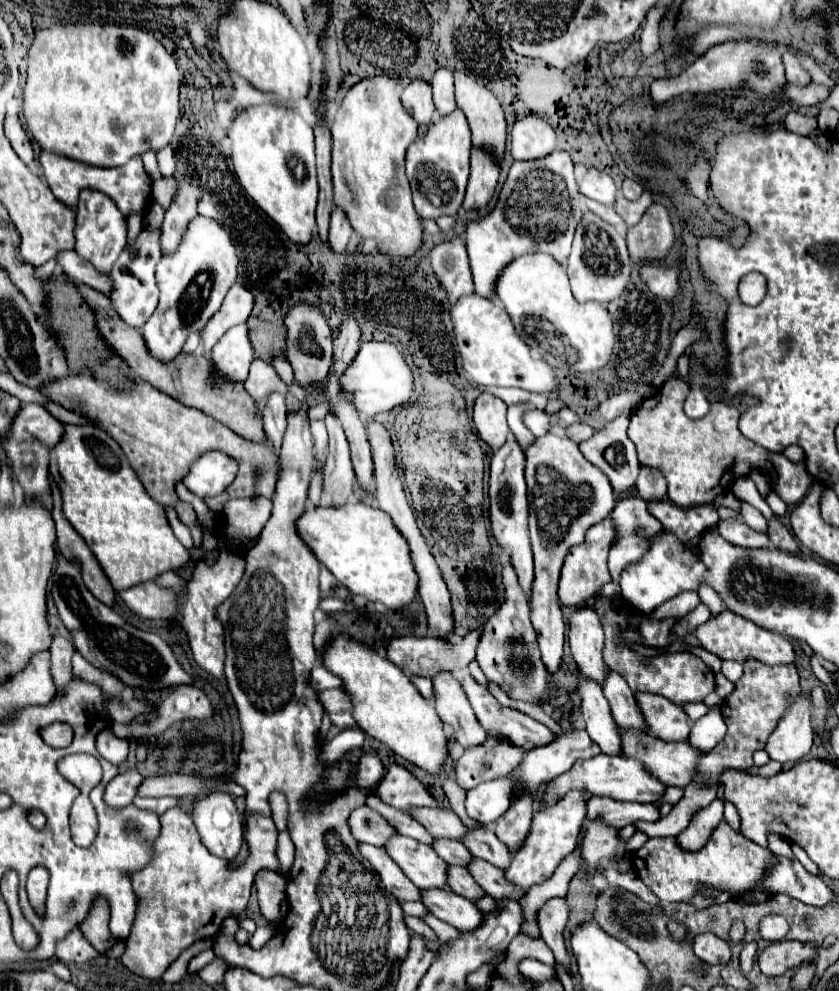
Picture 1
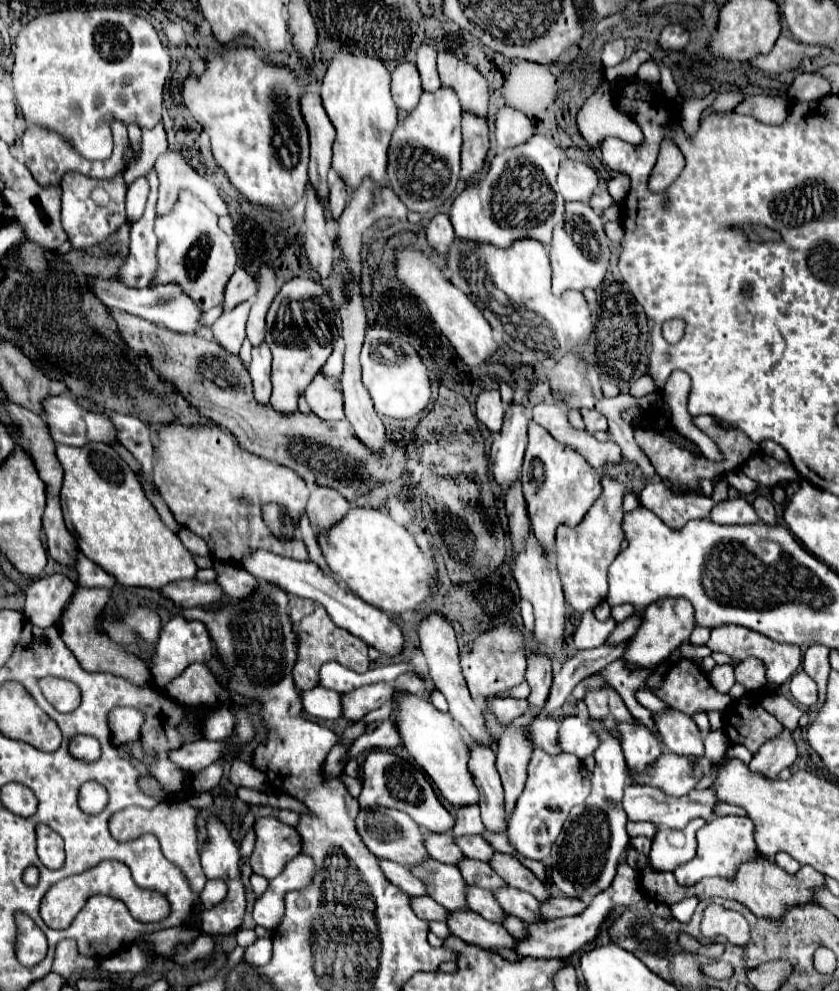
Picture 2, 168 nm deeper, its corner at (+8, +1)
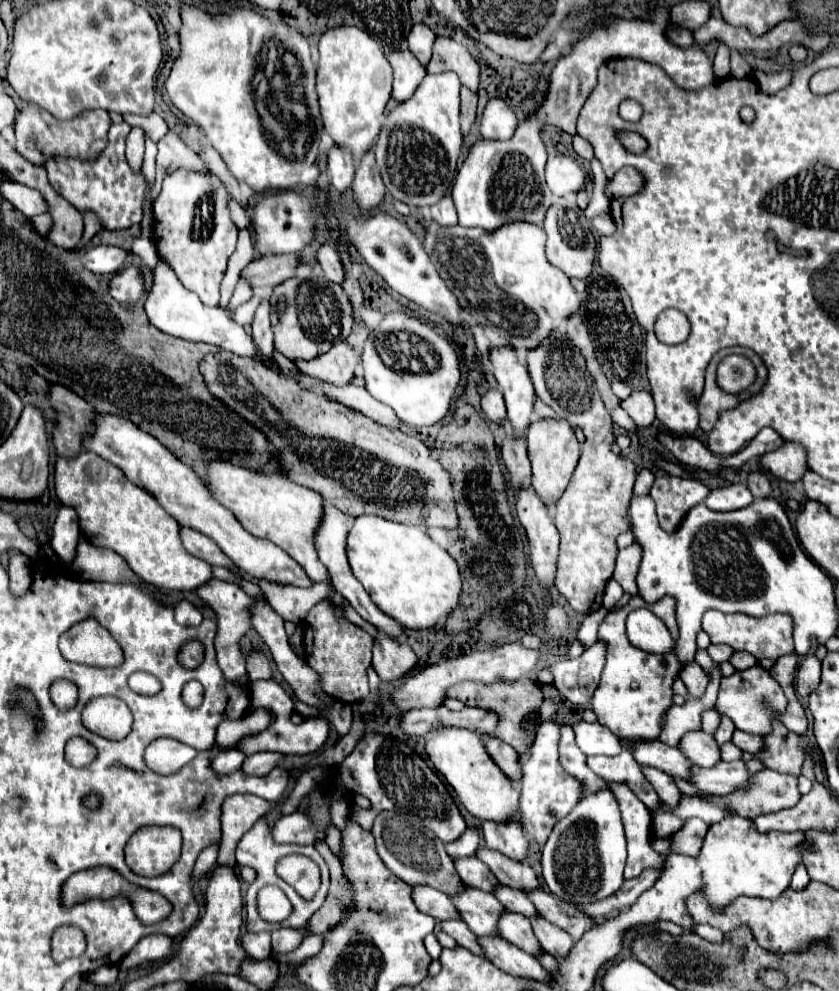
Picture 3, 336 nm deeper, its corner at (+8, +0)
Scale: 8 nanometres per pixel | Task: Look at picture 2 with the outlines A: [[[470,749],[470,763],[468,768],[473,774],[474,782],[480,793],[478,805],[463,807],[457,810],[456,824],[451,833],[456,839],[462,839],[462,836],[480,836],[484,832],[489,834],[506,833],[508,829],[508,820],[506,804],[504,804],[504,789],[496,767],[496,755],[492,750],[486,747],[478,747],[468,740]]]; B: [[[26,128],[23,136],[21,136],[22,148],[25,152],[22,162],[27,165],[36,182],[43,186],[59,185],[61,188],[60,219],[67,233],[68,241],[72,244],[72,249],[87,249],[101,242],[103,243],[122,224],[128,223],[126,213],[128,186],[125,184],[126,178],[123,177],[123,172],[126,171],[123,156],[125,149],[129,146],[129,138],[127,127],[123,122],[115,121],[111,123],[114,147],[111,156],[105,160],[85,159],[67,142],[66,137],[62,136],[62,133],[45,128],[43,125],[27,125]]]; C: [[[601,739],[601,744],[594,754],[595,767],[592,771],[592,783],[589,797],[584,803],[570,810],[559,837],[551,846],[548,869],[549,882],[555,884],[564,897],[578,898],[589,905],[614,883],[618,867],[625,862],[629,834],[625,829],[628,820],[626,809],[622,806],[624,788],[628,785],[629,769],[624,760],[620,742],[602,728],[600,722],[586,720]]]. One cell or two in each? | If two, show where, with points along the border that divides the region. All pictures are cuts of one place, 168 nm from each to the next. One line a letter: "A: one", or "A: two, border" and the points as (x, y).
A: two, border (478, 804), (479, 817), (484, 831)
B: two, border (122, 173), (97, 178), (79, 171), (67, 171), (58, 184)
C: one

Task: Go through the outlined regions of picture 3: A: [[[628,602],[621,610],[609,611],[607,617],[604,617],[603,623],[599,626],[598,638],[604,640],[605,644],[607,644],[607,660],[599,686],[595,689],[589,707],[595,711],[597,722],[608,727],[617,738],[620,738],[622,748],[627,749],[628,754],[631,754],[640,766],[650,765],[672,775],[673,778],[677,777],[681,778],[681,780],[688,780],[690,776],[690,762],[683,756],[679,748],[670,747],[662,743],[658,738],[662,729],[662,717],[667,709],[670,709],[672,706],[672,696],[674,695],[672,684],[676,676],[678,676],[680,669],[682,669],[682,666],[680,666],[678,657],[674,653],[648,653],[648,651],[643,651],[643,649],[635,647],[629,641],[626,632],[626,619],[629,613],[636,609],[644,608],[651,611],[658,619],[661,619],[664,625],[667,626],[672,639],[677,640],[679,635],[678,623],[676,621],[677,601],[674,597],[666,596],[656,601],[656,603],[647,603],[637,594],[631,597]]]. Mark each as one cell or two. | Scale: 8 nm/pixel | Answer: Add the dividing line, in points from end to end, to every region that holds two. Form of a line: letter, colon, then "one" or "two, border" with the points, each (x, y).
A: two, border (620, 738), (627, 737), (630, 740), (636, 738), (657, 738)

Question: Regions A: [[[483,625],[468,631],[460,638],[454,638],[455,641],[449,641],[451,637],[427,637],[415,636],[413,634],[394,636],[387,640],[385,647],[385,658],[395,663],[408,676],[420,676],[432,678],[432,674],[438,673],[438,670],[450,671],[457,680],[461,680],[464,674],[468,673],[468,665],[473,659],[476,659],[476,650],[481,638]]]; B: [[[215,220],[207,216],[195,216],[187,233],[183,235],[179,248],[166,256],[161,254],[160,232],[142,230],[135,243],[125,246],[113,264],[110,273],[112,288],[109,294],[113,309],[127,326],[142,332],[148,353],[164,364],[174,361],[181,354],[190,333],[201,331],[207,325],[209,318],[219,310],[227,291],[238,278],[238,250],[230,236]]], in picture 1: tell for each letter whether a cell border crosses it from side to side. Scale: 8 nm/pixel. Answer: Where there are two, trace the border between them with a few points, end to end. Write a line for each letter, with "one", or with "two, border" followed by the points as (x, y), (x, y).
A: one
B: two, border (161, 255), (155, 266), (155, 284), (158, 293), (157, 303), (141, 327), (141, 330)

